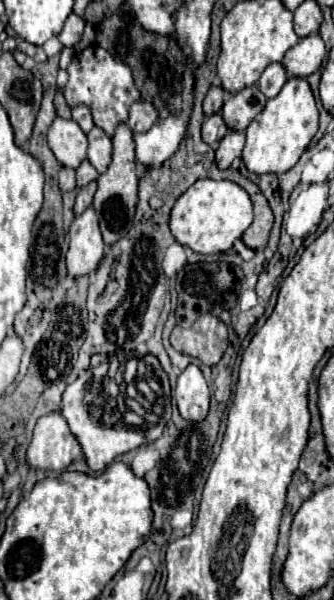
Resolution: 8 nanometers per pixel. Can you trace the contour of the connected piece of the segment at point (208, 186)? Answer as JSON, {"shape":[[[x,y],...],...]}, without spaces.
{"shape":[[[197,180],[179,196],[171,210],[171,234],[183,246],[199,254],[219,254],[233,246],[253,222],[253,204],[249,194],[231,180]]]}

